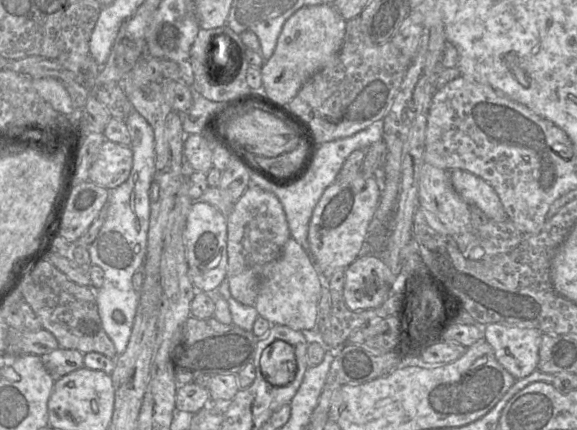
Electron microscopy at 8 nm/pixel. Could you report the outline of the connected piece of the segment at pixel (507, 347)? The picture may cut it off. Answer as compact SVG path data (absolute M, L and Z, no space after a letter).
M490 323L484 326L484 338L491 345L497 361L516 379L522 379L537 369L542 332L534 328Z

